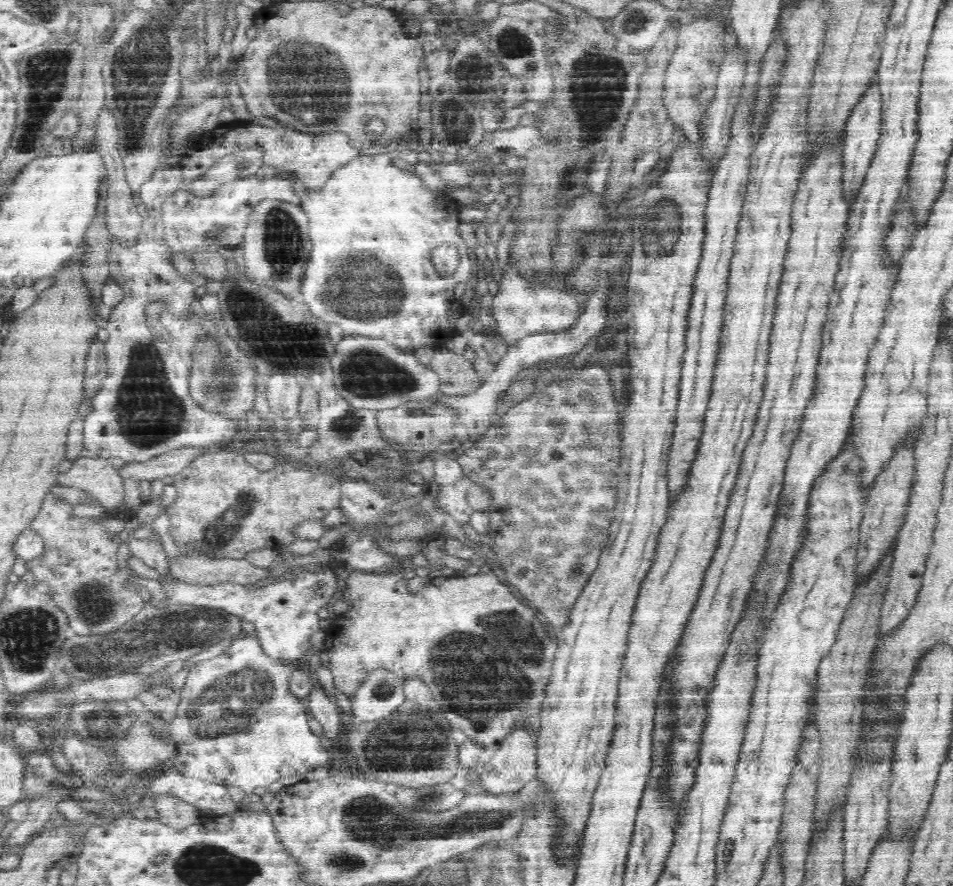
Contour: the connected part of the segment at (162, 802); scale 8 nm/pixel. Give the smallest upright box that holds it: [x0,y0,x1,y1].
[153,795,201,831]

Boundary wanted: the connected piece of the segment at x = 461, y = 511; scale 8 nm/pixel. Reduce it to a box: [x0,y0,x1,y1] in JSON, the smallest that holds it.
[440,475,472,526]

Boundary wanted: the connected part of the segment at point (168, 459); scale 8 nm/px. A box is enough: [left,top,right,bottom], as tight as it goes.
[119,443,218,482]

